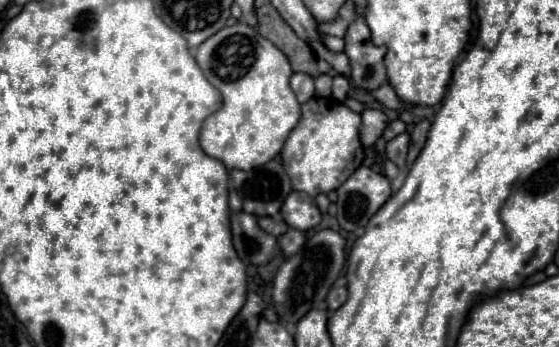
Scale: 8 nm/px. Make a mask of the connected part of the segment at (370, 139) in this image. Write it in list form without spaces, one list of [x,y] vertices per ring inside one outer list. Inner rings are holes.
[[[363,110],[361,118],[363,118],[361,142],[365,148],[371,148],[377,142],[377,138],[383,134],[385,126],[389,124],[389,118],[381,110]]]

